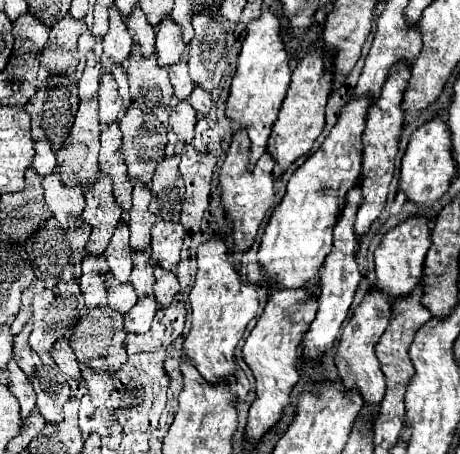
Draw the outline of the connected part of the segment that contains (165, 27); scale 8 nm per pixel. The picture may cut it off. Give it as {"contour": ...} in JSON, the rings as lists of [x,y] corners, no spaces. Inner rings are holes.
{"contour":[[[166,18],[164,22],[158,24],[156,32],[156,56],[158,56],[158,66],[168,68],[176,62],[182,60],[186,44],[182,42],[182,32],[180,26],[174,24],[172,18]]]}

